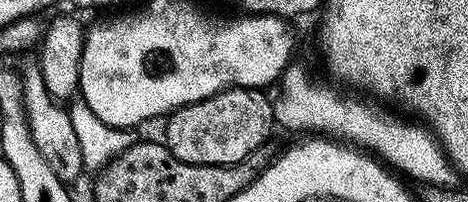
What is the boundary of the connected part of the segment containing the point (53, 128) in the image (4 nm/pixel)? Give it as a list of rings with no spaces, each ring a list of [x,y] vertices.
[[[32,63],[20,71],[21,83],[23,85],[23,103],[31,137],[33,137],[38,151],[46,159],[48,165],[56,177],[64,184],[72,185],[81,173],[84,173],[85,165],[82,159],[82,149],[76,136],[74,126],[71,123],[69,110],[57,103],[50,94],[43,79],[39,64]]]

